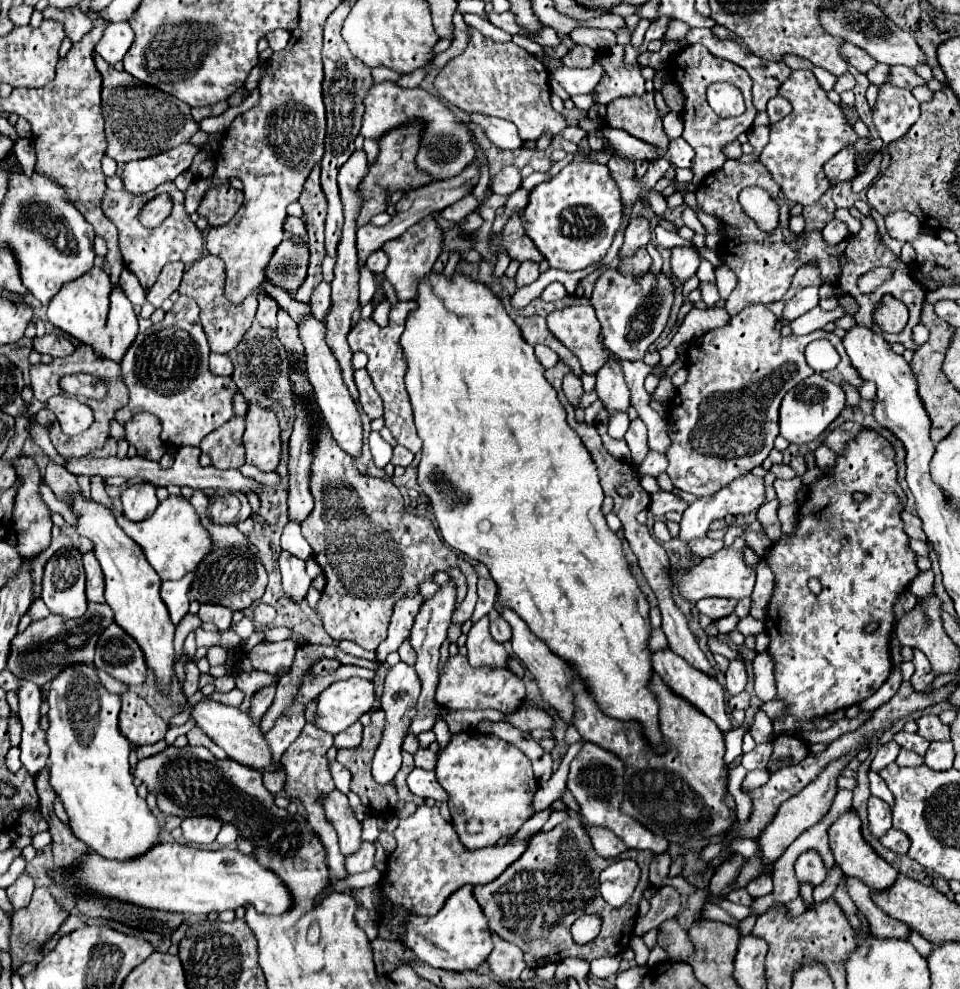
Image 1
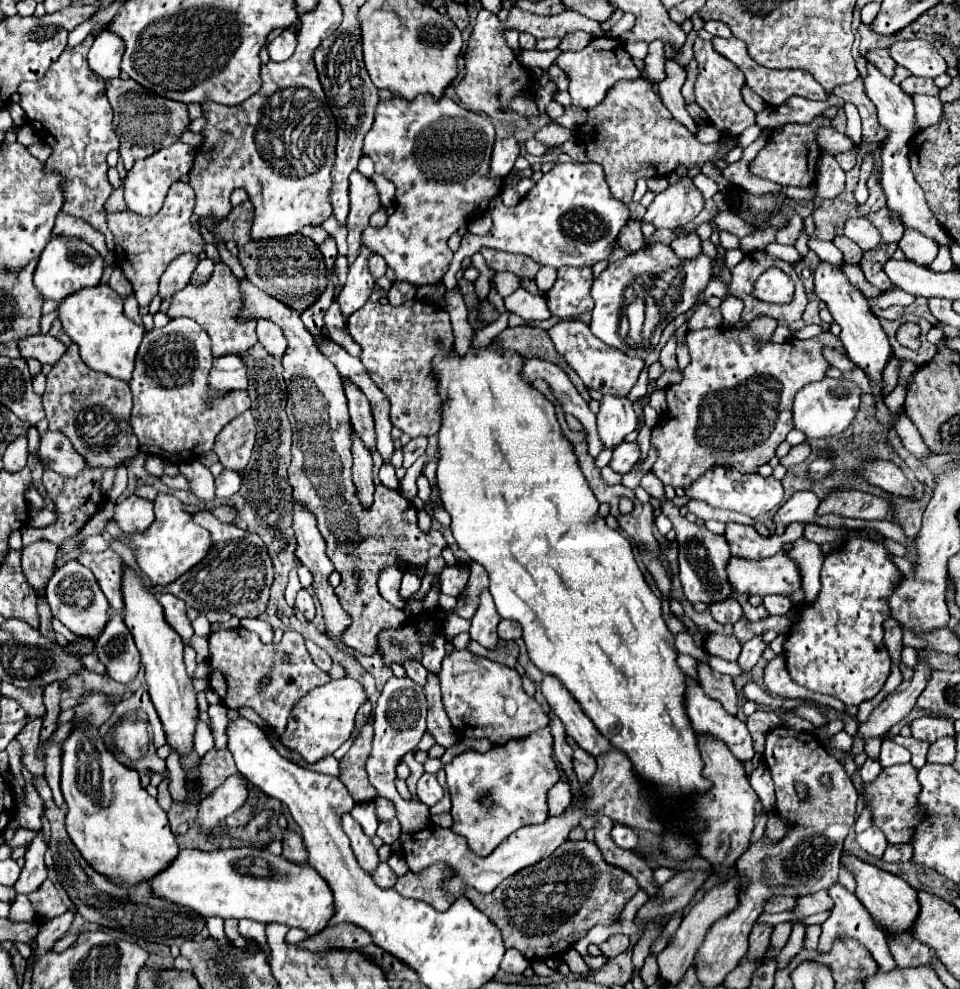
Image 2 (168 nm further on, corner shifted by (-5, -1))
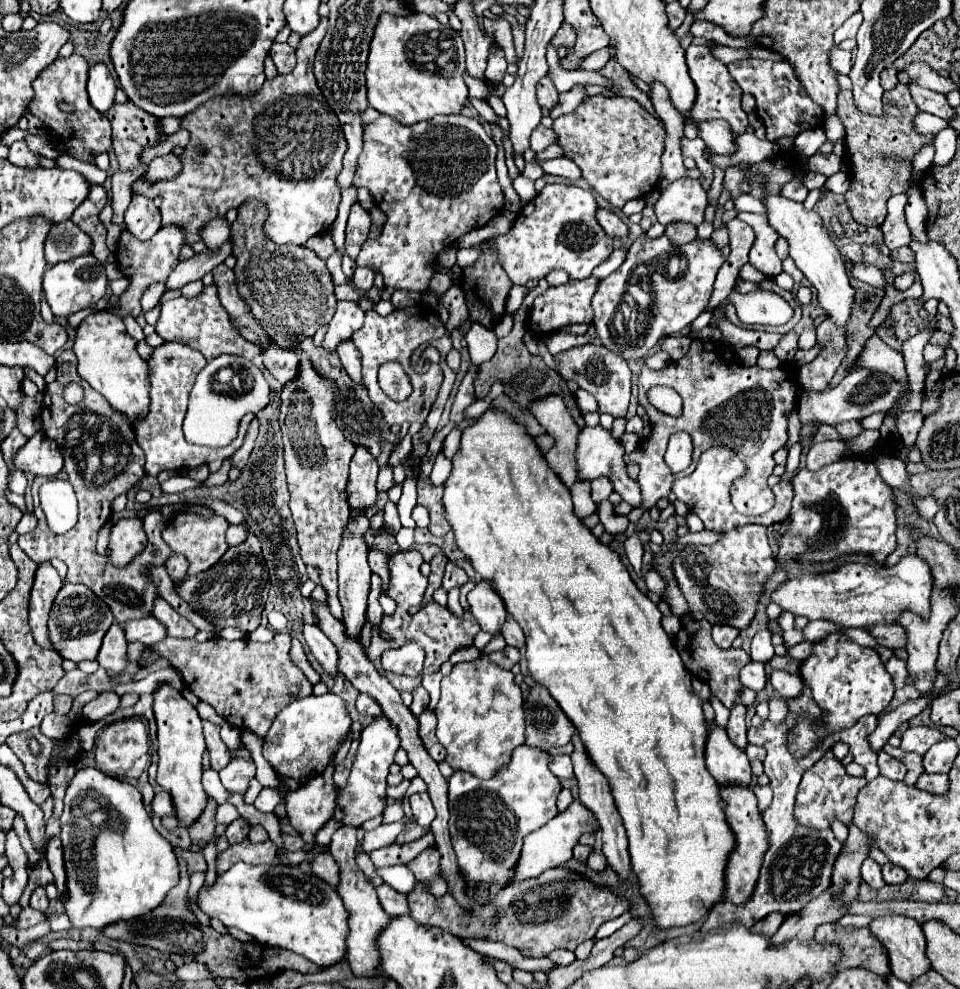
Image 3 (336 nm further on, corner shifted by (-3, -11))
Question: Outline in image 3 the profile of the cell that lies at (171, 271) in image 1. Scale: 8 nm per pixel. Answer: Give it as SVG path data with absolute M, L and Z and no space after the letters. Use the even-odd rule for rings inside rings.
M230 241L220 247L220 251L208 251L208 253L200 253L194 255L192 259L180 261L178 267L170 273L170 277L166 279L166 289L168 291L178 291L182 289L186 283L190 281L198 281L202 279L206 273L210 273L216 265L224 263L224 259L232 253L232 245Z

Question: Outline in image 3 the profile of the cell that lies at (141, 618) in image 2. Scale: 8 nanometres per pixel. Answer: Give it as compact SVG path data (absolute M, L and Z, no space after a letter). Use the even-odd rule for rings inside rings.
M168 683L158 685L154 691L154 715L158 723L158 785L162 785L174 799L178 823L188 827L198 819L206 805L206 793L202 789L202 753L206 749L202 735L202 719L196 707Z

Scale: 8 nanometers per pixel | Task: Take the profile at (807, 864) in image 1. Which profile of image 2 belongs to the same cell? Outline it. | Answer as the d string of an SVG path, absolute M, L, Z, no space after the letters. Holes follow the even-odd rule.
M836 883L834 887L828 889L830 897L834 899L834 909L832 909L832 915L828 921L822 923L822 935L820 935L820 943L818 943L818 953L828 953L832 949L832 943L836 937L842 937L842 935L850 935L852 933L852 939L860 941L862 945L866 945L866 949L870 951L870 955L874 957L874 961L878 963L880 971L890 971L896 967L892 955L890 955L890 949L888 949L888 943L886 943L886 937L884 933L874 925L870 913L866 913L866 909L862 909L862 903L856 899L854 893L846 891L840 883Z

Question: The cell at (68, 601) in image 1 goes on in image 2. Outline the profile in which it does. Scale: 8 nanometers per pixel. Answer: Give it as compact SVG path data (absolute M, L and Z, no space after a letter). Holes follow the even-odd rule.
M70 565L58 569L46 587L46 599L52 609L52 615L78 637L98 641L102 627L106 627L106 623L110 619L110 615L108 615L110 605L102 593L102 589L96 585L94 575L88 569L78 571L76 567L70 567ZM74 587L78 587L78 589L74 589Z

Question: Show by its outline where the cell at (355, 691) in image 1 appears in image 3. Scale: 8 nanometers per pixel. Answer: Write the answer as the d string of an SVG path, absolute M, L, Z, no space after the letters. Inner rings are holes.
M326 693L322 697L304 697L284 707L284 711L280 711L280 715L274 719L268 735L264 737L264 759L274 767L276 773L306 783L328 767L334 749L348 739L350 725L350 713L340 695Z

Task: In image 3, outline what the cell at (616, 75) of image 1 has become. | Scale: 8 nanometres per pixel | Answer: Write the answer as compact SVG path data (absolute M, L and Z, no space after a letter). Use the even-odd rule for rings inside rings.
M576 85L574 89L570 89L566 93L560 93L560 103L550 111L550 117L552 119L558 119L558 117L562 117L566 113L572 113L586 99L588 99L588 95L586 95L584 87L582 85Z

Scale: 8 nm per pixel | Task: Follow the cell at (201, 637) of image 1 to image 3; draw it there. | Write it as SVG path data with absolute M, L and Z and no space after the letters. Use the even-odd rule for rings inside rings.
M276 633L274 641L270 641L270 643L254 643L250 639L226 641L222 637L214 637L214 639L208 639L206 643L198 643L196 639L168 637L168 639L164 639L164 643L154 645L156 655L148 663L152 663L160 655L168 657L172 667L176 667L176 671L182 675L188 689L200 701L210 703L214 707L214 711L220 717L224 717L230 725L234 725L238 729L254 731L258 737L264 737L268 733L268 729L272 727L272 721L276 719L276 715L288 703L312 695L312 683L306 679L306 675L290 659L290 647L292 647L292 635L288 635L288 633Z

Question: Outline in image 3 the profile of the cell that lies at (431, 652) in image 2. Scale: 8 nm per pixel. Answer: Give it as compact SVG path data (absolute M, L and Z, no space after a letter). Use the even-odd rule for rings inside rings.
M432 673L432 675L426 675L422 679L422 687L430 693L430 709L436 707L438 703L438 697L440 697L440 679L442 679L442 673Z

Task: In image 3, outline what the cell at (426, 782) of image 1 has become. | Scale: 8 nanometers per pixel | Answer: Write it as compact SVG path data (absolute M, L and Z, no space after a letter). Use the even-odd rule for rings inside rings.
M424 791L424 793L414 793L414 795L410 795L408 799L410 799L412 815L418 819L418 825L430 827L430 823L432 823L434 817L436 817L436 813L434 813L434 807L432 807L432 801L430 801L428 791Z

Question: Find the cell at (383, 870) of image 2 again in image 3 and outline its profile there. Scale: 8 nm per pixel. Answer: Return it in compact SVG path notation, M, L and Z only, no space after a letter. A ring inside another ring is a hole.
M380 885L378 887L378 899L380 905L384 907L384 911L392 917L392 915L406 915L408 907L406 907L406 895L394 891L390 885Z

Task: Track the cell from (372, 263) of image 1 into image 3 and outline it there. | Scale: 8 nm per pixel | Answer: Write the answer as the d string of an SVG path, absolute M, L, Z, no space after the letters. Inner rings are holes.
M358 267L354 271L354 283L362 289L362 291L368 291L372 285L374 285L374 271L372 269L366 269L366 267Z

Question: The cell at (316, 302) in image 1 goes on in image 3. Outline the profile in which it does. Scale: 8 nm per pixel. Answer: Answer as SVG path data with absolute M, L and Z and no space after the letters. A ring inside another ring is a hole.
M342 341L336 347L336 353L346 369L346 373L352 377L352 381L360 383L360 353L356 351L352 341Z

